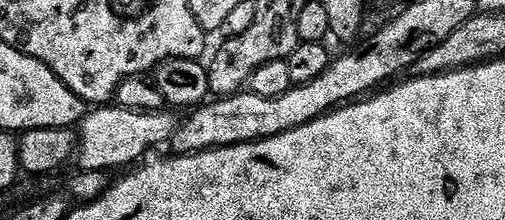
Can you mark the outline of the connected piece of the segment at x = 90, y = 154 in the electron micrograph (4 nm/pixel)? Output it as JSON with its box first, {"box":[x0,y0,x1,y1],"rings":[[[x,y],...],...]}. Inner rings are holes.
{"box":[76,104,180,172],"rings":[[[107,104],[91,109],[83,117],[80,129],[77,131],[76,162],[79,162],[82,170],[103,172],[118,170],[121,166],[133,167],[147,157],[145,154],[149,150],[154,150],[157,146],[165,147],[169,143],[170,137],[177,132],[180,125],[179,116],[174,114],[177,113],[166,108],[143,112],[126,110],[117,104]]]}

